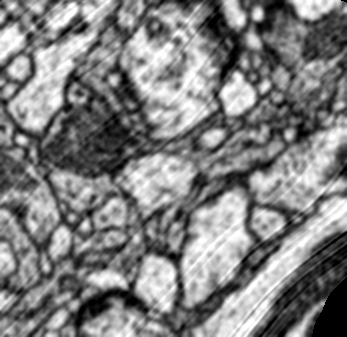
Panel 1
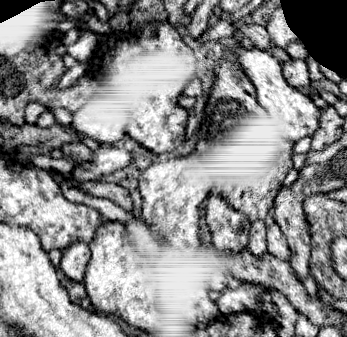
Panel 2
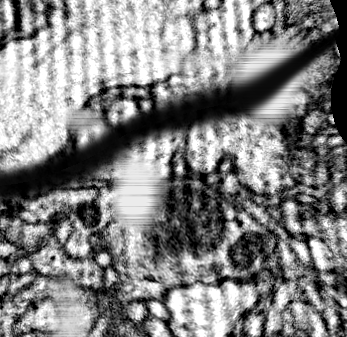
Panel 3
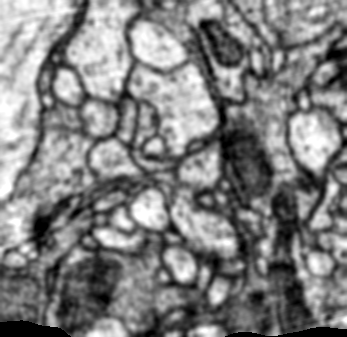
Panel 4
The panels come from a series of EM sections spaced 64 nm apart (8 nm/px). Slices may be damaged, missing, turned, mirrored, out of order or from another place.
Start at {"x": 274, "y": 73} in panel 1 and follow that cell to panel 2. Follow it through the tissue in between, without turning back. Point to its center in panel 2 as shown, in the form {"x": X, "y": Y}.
{"x": 33, "y": 110}

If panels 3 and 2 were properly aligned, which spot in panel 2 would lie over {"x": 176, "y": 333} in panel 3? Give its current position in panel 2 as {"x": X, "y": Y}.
{"x": 319, "y": 135}

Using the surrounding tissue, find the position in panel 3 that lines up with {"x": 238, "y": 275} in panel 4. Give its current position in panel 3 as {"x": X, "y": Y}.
{"x": 301, "y": 173}

